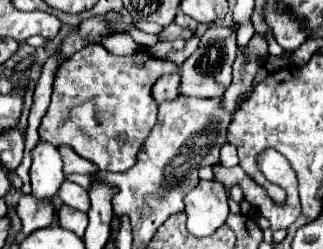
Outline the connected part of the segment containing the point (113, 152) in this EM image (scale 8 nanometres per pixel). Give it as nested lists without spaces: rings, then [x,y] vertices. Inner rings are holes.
[[[87,45],[59,67],[49,111],[39,125],[39,139],[51,143],[53,147],[69,145],[77,155],[95,163],[99,171],[125,171],[137,163],[137,155],[143,149],[145,137],[151,133],[157,121],[157,103],[151,95],[153,83],[161,75],[175,71],[175,63],[157,59],[147,51],[137,51],[133,55],[119,57],[109,53],[101,45]]]

